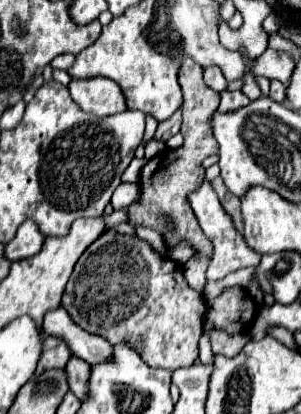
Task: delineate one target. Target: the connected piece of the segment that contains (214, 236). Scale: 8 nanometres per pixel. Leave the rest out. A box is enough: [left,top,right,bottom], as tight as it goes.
[191,180,261,282]

